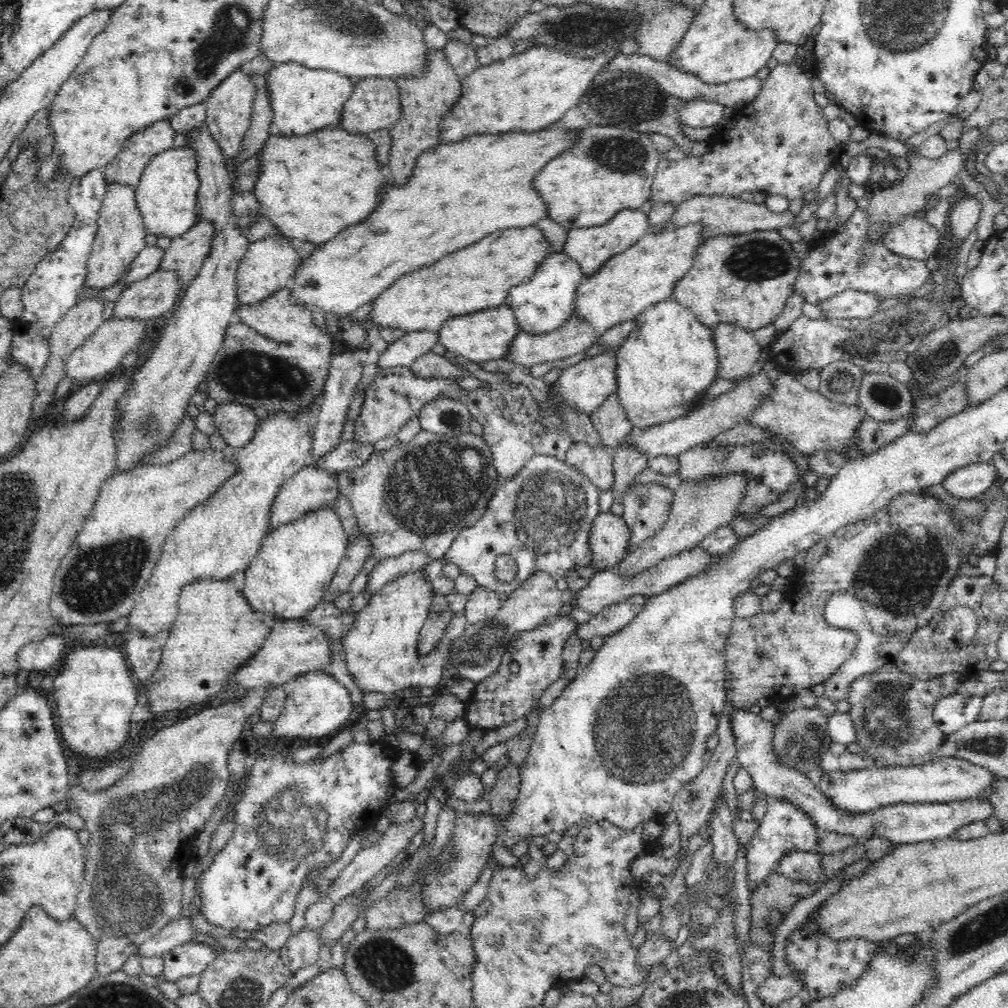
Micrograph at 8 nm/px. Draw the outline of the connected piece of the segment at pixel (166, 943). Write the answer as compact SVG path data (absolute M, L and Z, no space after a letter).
M182 914L181 917L171 920L151 939L143 942L138 949L139 955L141 958L152 958L152 956L163 958L164 954L168 954L175 946L192 941L196 932L197 930L190 919Z

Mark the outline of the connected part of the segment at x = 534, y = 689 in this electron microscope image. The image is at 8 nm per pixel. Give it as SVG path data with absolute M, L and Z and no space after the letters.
M560 615L550 624L516 633L508 643L499 669L476 683L463 717L469 728L485 733L528 715L545 690L561 675L566 641L577 628L577 621L570 615Z

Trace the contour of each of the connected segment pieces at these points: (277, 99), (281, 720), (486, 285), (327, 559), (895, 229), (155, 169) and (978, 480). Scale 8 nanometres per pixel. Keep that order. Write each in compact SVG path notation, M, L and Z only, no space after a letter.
M284 62L274 63L265 77L273 110L271 134L296 138L324 128L340 128L343 104L353 91L353 84L347 76L326 70L312 70L298 62Z
M326 671L304 673L286 684L286 700L283 711L273 722L273 736L322 738L345 726L354 717L354 703L350 692Z
M536 224L488 234L478 242L444 255L433 264L394 281L372 302L370 320L381 327L410 332L440 330L450 317L459 317L504 305L510 288L536 272L536 264L555 253Z
M330 506L308 512L306 516L272 530L260 552L245 570L244 597L254 612L272 619L306 618L322 602L332 577L349 548L348 538L335 510Z
M910 215L904 217L899 223L890 225L885 230L881 242L894 254L925 261L930 256L938 254L936 248L940 244L940 238L940 232L934 226L929 225L923 216Z
M187 146L172 148L155 154L145 166L135 188L135 199L147 234L155 234L158 237L168 236L168 238L173 239L175 236L182 236L197 223L199 217L197 216L197 190L200 186L197 166L195 150Z
M979 462L952 471L942 486L952 497L976 499L980 494L988 492L996 478L998 471L992 462Z

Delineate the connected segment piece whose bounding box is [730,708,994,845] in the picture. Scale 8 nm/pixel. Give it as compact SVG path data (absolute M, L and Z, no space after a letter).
M732 709L730 716L732 733L736 736L736 760L753 778L757 790L767 794L769 799L787 798L792 804L805 811L813 823L822 831L849 834L856 838L879 836L892 844L912 844L954 835L961 826L972 822L984 821L994 814L989 799L966 799L935 803L900 803L881 806L876 810L863 813L850 813L834 805L824 793L810 781L806 773L780 765L772 750L774 725L746 709Z

